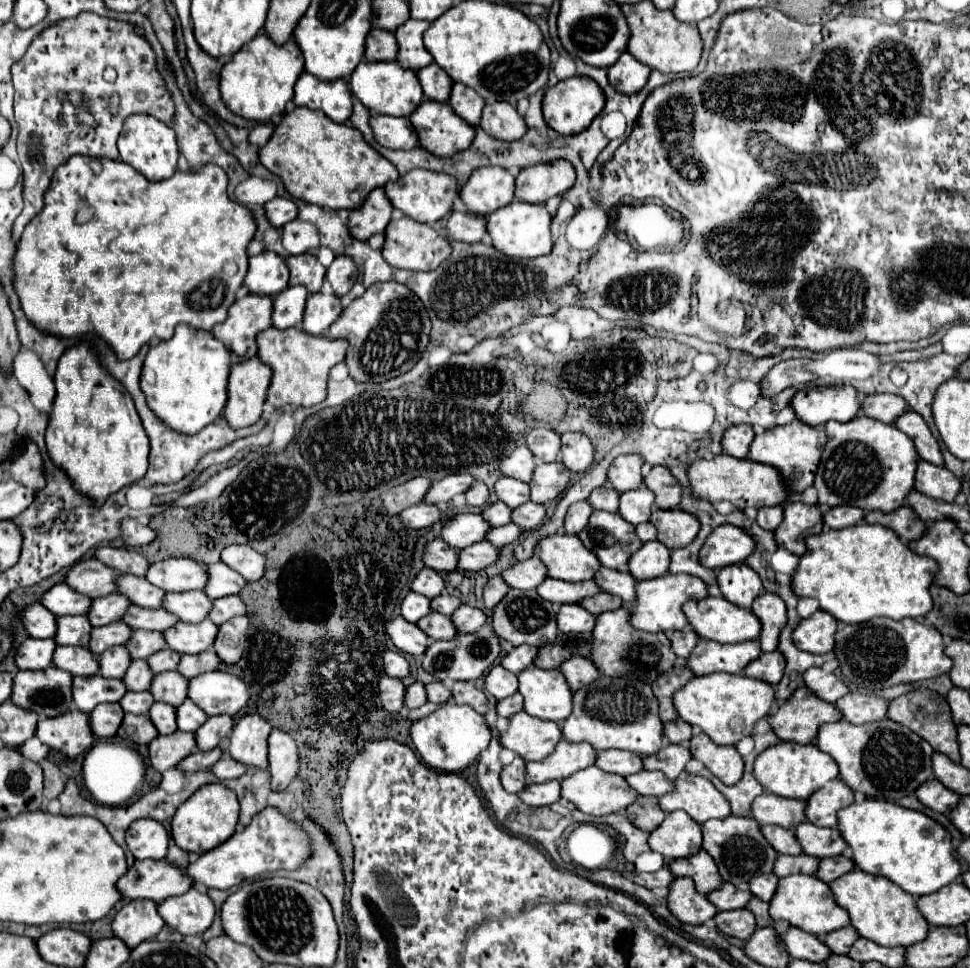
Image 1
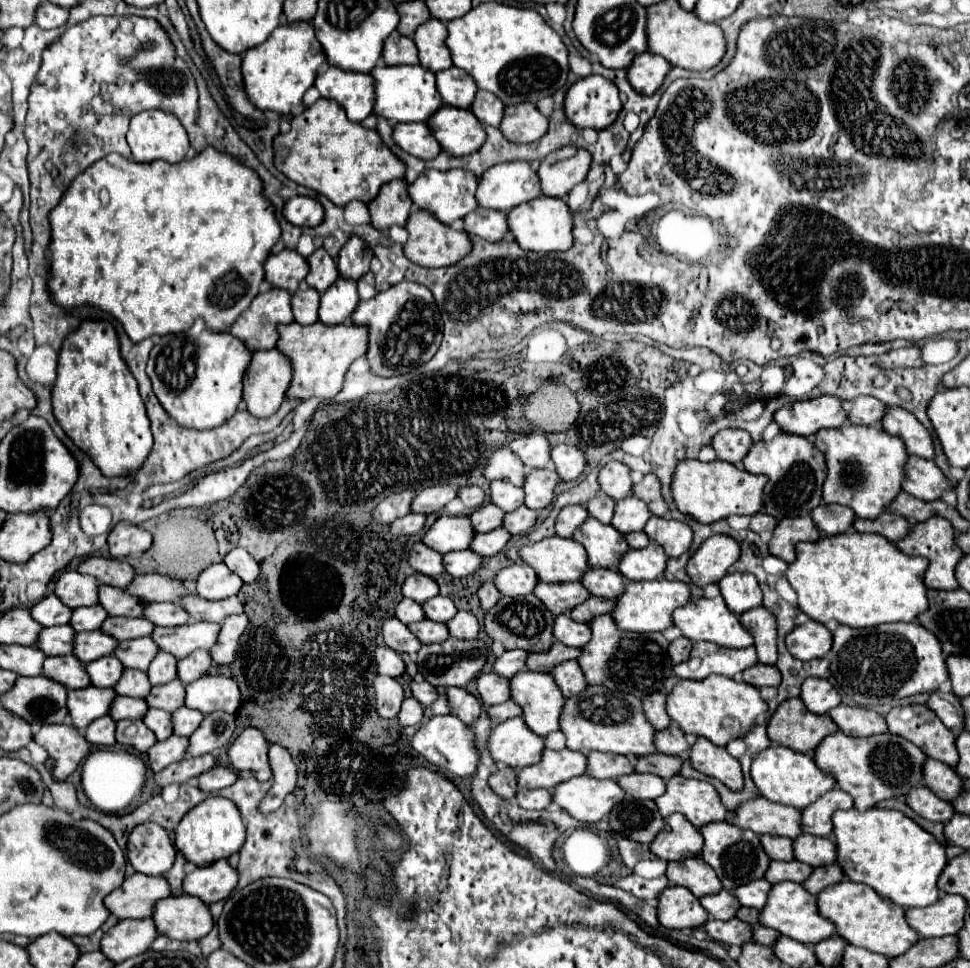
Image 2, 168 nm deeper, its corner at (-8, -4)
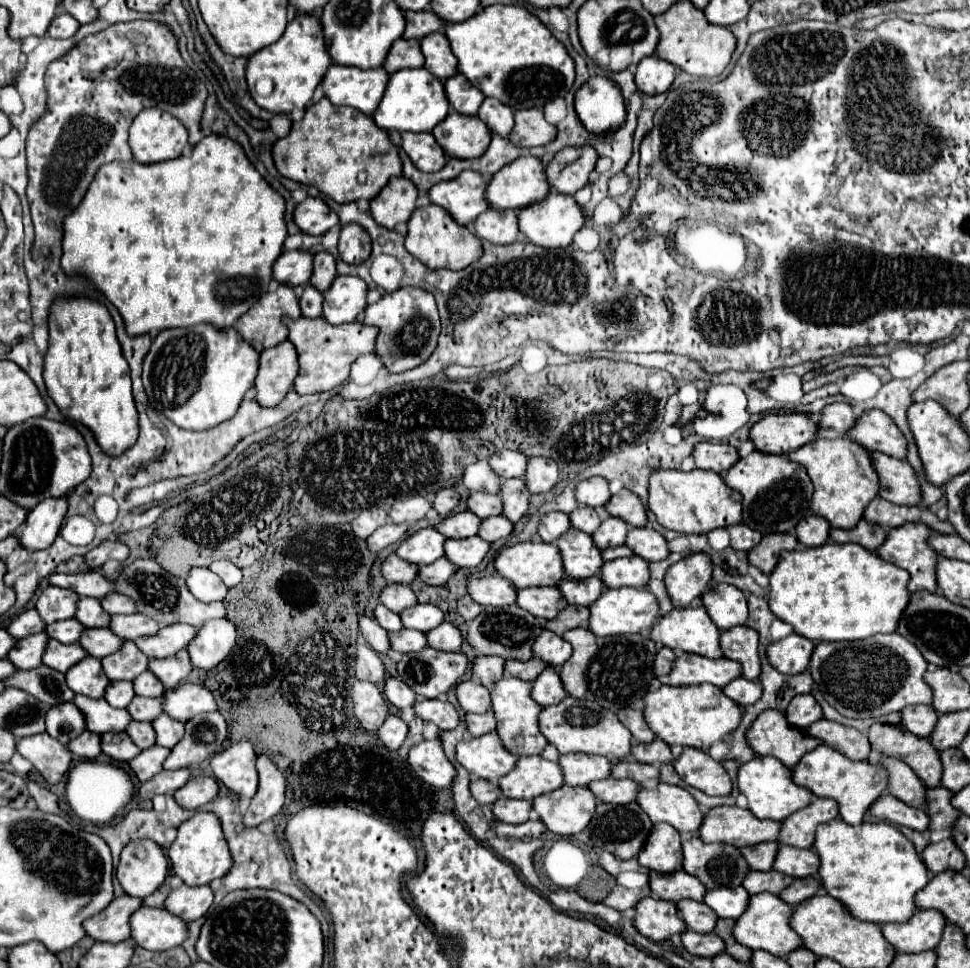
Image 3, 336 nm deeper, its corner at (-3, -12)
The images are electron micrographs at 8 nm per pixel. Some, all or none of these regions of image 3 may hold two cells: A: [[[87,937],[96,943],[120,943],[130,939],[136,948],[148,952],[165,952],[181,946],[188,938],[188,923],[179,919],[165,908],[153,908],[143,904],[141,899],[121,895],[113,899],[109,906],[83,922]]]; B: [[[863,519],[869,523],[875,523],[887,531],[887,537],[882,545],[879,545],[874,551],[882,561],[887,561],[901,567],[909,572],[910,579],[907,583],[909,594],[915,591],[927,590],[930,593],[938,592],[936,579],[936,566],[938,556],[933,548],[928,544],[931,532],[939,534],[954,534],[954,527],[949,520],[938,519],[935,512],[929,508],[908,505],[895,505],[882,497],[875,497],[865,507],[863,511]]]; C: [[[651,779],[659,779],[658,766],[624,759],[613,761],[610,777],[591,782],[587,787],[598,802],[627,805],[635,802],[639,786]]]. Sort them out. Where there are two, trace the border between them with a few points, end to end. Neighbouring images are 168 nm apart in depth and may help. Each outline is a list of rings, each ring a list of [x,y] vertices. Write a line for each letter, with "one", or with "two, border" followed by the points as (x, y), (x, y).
A: two, border (142, 904), (128, 919), (129, 938)
B: two, border (887, 531), (901, 526), (907, 521), (921, 522), (932, 531)
C: two, border (610, 776), (630, 778), (638, 786)

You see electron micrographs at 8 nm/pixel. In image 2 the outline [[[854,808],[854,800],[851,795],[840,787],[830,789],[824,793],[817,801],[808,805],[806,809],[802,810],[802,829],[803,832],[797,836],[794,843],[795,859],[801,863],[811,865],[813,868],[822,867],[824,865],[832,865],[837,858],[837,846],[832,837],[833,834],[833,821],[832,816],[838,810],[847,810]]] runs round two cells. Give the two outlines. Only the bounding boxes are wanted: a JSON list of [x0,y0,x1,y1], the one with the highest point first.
[[802,787,854,837],[794,832,837,868]]

